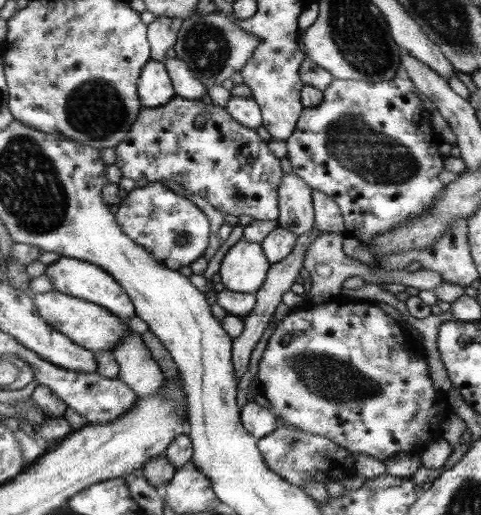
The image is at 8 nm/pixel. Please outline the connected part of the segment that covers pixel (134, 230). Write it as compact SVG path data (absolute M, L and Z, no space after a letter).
M151 182L146 187L133 189L118 206L119 229L151 251L152 256L164 266L179 270L204 257L213 232L207 215L193 201L177 195L162 182Z

